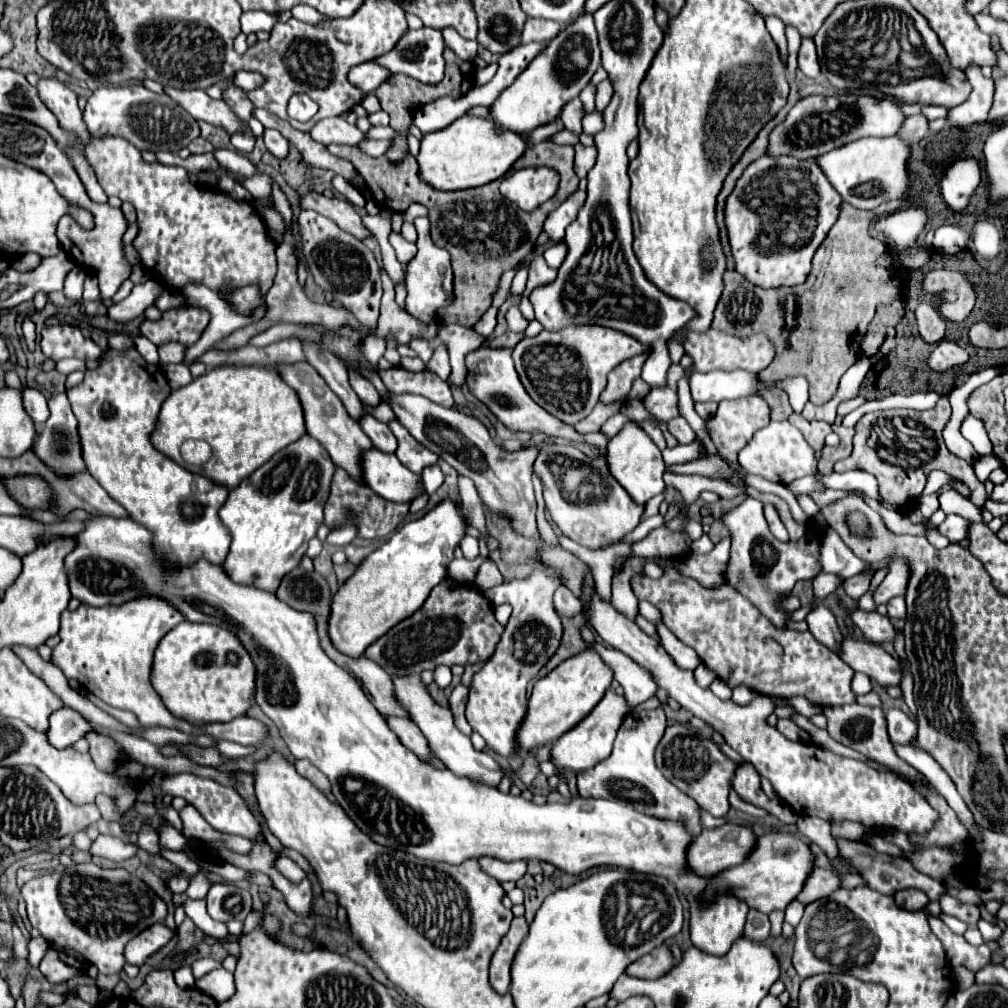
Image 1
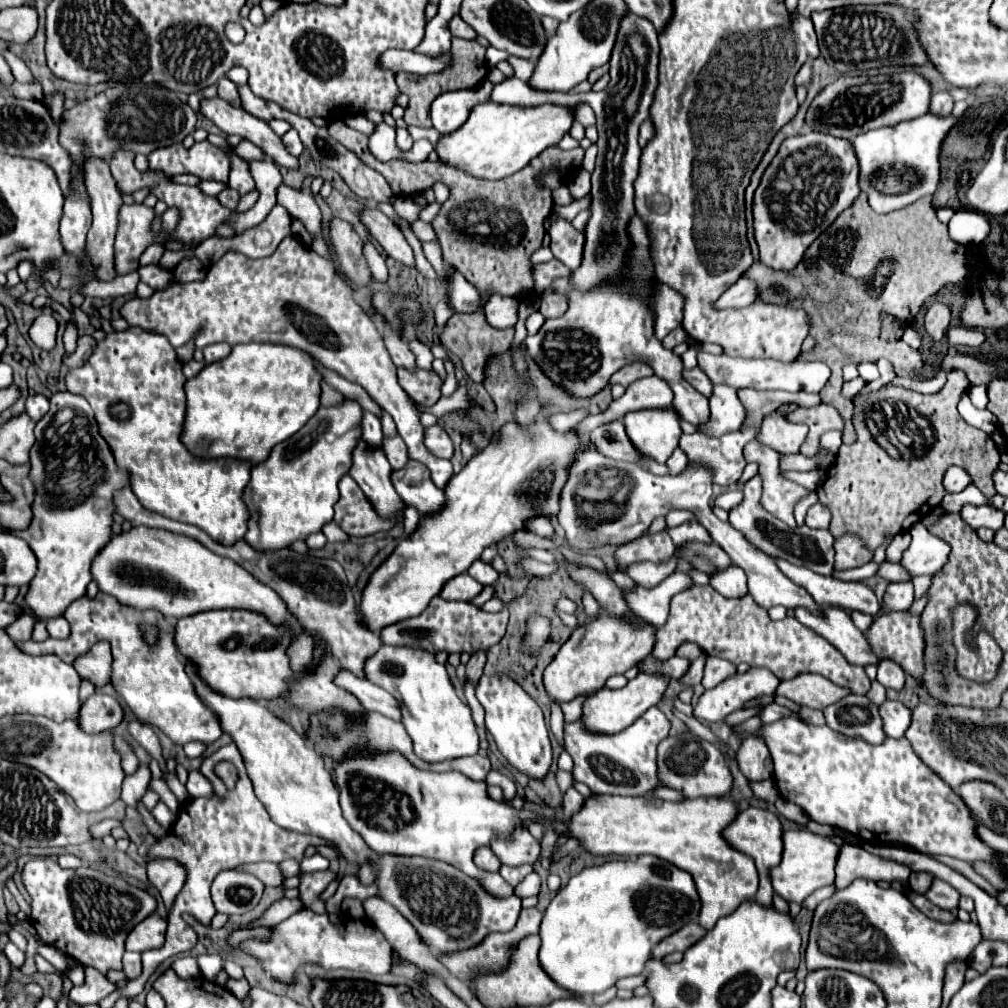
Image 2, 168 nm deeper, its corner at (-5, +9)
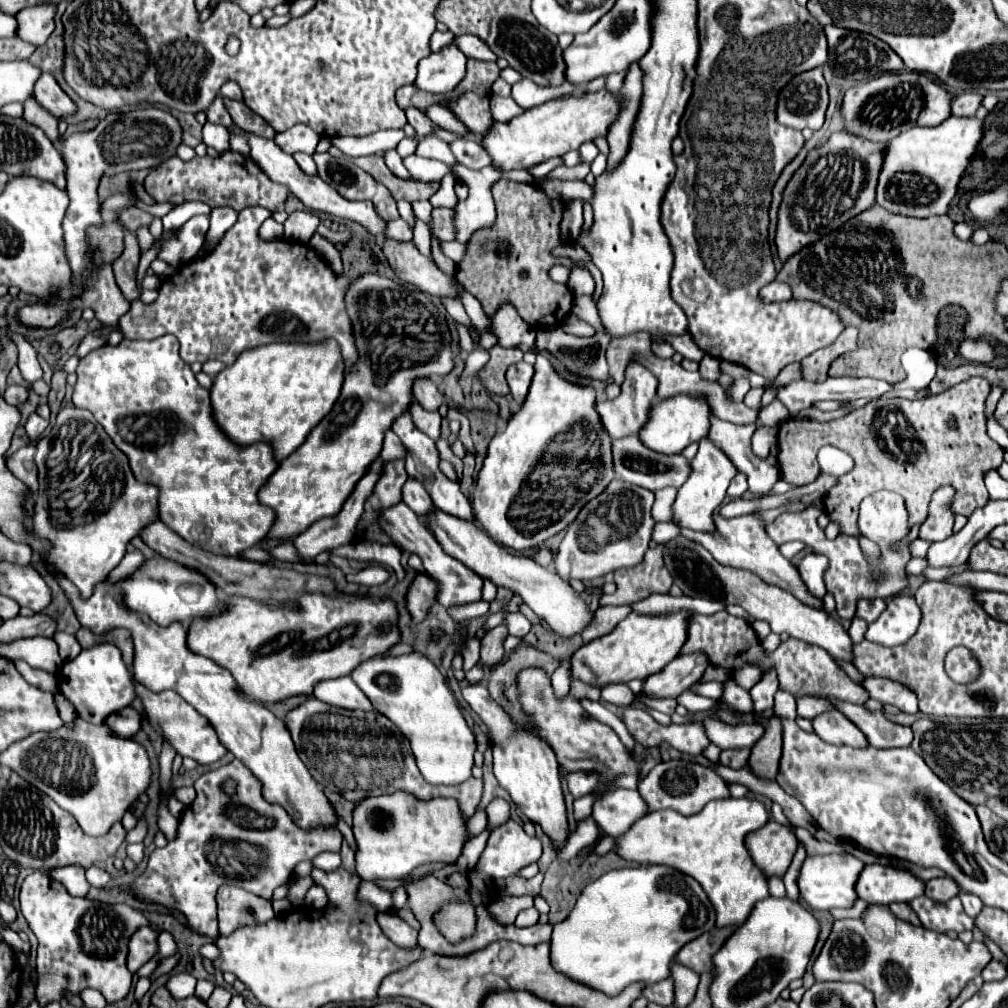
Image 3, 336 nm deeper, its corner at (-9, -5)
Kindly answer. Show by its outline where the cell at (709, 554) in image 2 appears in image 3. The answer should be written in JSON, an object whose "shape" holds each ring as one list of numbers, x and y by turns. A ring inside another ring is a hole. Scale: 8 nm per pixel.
{"shape":[[677,535,675,539,663,543,663,561,673,577,673,583,683,591,683,595,741,605,751,615,751,619,767,621,771,631,777,635,787,633,805,643,819,645,835,659,843,659,843,661,853,659,851,637,847,635,847,631,841,627,837,619,827,615,823,609,815,609,815,607,801,603,789,591,765,583,761,577,753,575,751,571,741,571,741,569,725,567,717,563,713,555,709,555,709,551,705,551,705,547,701,547,699,543,693,543,685,539,683,535]]}

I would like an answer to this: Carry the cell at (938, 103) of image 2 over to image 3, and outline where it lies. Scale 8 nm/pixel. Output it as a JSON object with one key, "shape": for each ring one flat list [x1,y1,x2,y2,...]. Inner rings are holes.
{"shape":[[977,91,959,93,959,95,953,99,953,115,971,117,971,115,975,115,977,109,981,107,981,101,983,101,983,95,977,93]]}

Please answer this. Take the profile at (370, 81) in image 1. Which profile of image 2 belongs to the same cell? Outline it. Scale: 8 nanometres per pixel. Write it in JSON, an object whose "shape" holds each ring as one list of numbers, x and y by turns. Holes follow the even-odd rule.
{"shape":[[389,49,381,55,381,65,385,65,385,69,393,69,393,73,399,73,399,71,407,71,407,73,415,73,415,75,439,73,449,65,449,55,431,59,431,57,419,55,415,51]]}

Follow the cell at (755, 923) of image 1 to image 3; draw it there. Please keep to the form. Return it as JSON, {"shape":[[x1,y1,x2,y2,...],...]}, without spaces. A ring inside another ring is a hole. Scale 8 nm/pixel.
{"shape":[[769,821,763,829,751,833,747,837,747,847,761,871,771,877,783,877,791,859,797,851,797,835,789,825,781,825,777,821]]}

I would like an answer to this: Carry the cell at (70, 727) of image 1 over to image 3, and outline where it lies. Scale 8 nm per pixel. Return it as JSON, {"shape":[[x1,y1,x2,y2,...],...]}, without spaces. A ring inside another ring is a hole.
{"shape":[[123,707,121,711,115,711,105,721,117,735,121,737,133,737,141,729,141,713,133,707]]}

